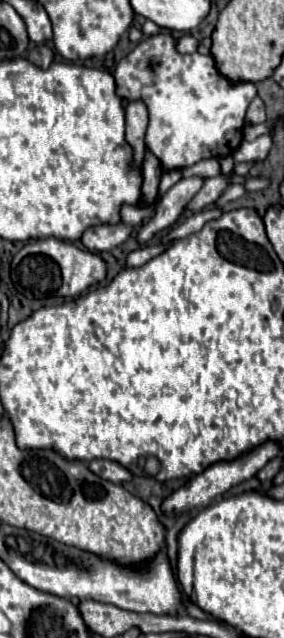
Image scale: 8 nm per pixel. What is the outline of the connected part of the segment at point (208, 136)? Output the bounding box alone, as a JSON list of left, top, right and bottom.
[116,33,256,171]

